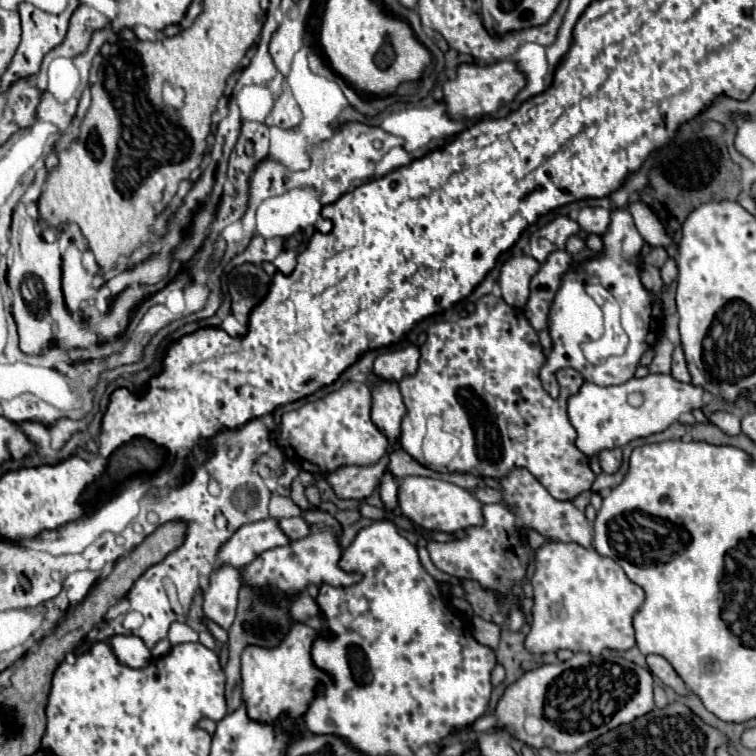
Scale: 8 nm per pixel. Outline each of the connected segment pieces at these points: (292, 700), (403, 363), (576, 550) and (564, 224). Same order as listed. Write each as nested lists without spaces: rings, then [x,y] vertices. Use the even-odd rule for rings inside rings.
[[[296,622],[294,630],[290,630],[286,642],[282,642],[278,650],[246,650],[246,654],[242,654],[242,694],[252,720],[272,724],[282,714],[298,718],[306,712],[306,706],[314,698],[316,684],[328,680],[310,662],[310,646],[316,634],[316,628]]]
[[[408,346],[404,350],[380,354],[374,360],[372,374],[386,382],[400,382],[406,376],[412,376],[418,368],[418,348]]]
[[[546,542],[536,550],[536,568],[530,582],[534,588],[534,614],[526,636],[526,648],[530,652],[544,654],[568,648],[572,652],[600,654],[604,648],[628,650],[636,644],[632,616],[644,602],[644,590],[626,578],[616,560],[598,554],[592,546],[584,548],[576,542]]]
[[[558,216],[550,224],[542,226],[530,238],[530,256],[536,258],[542,264],[548,258],[550,252],[564,250],[566,248],[566,240],[570,236],[576,236],[576,234],[580,234],[578,222],[574,222],[574,220],[566,218],[566,216]]]

